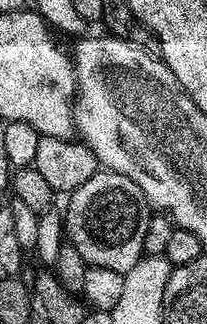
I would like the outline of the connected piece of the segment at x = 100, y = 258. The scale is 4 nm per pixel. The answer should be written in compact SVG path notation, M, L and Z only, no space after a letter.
M100 168L81 188L72 190L66 202L67 210L62 211L66 241L81 252L88 266L113 268L125 275L144 257L145 228L149 228L153 210L129 176Z

